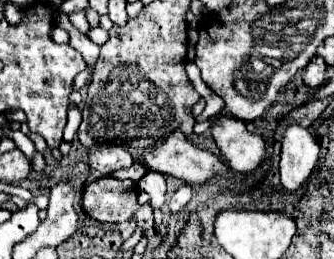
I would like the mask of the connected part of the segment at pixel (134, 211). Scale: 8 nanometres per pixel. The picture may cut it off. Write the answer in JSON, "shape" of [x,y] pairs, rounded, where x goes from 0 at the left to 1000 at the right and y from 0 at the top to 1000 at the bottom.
{"shape":[[[302,683],[302,691],[284,691],[272,707],[254,714],[254,737],[249,737],[249,815],[284,846],[284,853],[302,853],[302,861],[374,861],[386,853],[392,838],[410,838],[410,869],[440,892],[458,876],[458,807],[452,792],[416,792],[410,784],[410,707],[392,699],[392,691],[332,691],[332,683]]]}

